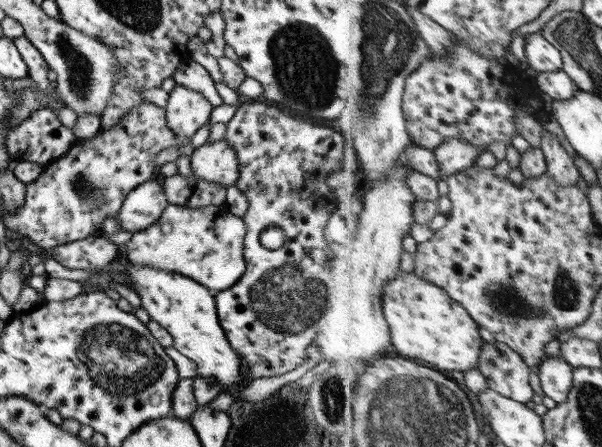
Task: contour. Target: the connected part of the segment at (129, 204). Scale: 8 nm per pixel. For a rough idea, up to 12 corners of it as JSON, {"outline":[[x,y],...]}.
{"outline":[[148,180],[127,195],[115,218],[135,234],[156,223],[167,204]]}

